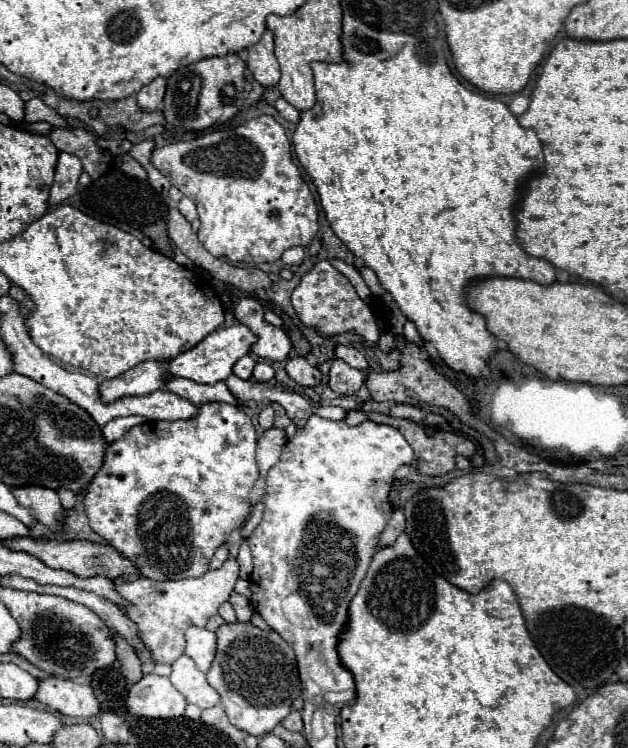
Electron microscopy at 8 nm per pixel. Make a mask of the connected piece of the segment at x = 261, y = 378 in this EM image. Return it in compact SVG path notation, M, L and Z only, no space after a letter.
M258 362L254 366L254 380L256 382L270 382L274 378L274 368L268 362Z

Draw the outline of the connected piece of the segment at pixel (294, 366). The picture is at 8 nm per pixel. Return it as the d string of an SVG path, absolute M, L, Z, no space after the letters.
M294 356L286 362L286 372L292 380L296 380L302 386L316 386L322 380L322 374L316 366L312 366L306 358Z

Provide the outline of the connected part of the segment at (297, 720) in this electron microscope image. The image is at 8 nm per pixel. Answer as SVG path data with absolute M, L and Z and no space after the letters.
M292 708L290 714L282 720L282 726L292 730L292 732L302 732L302 716L300 716L300 712L296 708Z

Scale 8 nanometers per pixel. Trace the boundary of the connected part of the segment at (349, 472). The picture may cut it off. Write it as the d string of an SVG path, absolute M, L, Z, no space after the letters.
M314 414L282 448L278 464L266 476L264 492L254 486L250 488L248 498L252 507L260 500L266 504L262 522L250 538L244 538L250 542L254 560L250 576L250 602L266 624L292 646L300 680L314 680L322 692L342 692L354 688L352 674L340 664L336 654L338 634L346 624L348 604L358 592L358 586L378 548L380 532L392 516L388 494L392 490L394 472L398 466L410 464L412 460L414 452L410 444L392 426L364 422L352 428L346 422L324 420Z

